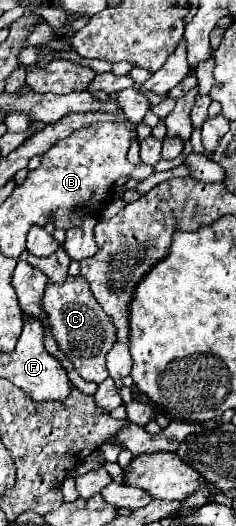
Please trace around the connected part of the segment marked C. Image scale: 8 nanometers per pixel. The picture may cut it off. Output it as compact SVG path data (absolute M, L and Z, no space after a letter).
M67 275L65 283L49 283L41 303L45 311L45 323L51 329L51 335L65 357L73 363L75 371L93 383L103 383L107 379L105 355L117 343L117 327L105 315L103 307L93 299L89 283L81 279L81 275Z

